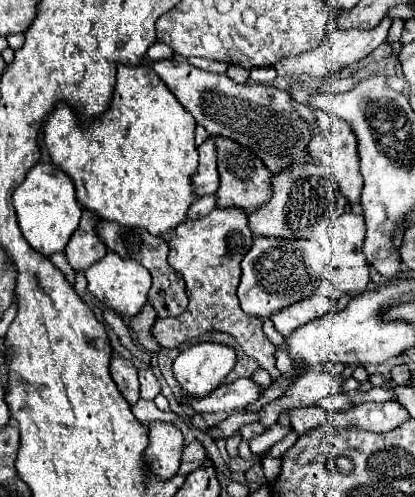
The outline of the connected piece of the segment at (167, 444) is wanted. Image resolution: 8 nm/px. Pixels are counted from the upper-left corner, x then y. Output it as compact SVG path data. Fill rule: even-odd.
M153 421L149 425L149 445L143 453L145 469L159 477L171 479L179 471L183 453L183 435L173 423Z

